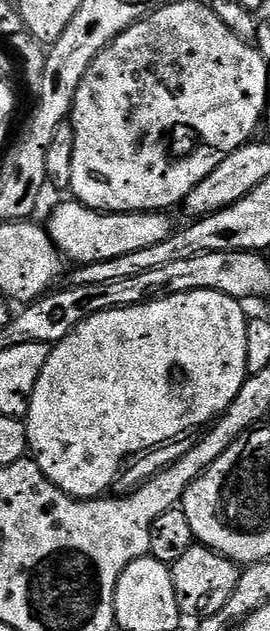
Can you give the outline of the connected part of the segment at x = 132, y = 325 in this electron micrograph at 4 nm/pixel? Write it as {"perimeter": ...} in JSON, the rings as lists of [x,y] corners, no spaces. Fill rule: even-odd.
{"perimeter":[[[197,290],[182,292],[176,296],[165,296],[158,300],[150,300],[147,304],[138,304],[132,308],[114,308],[108,312],[99,312],[89,317],[84,324],[79,324],[70,334],[54,345],[49,354],[49,362],[45,362],[45,370],[41,370],[41,378],[37,378],[37,386],[31,395],[31,405],[25,417],[27,426],[27,442],[37,467],[43,471],[45,478],[53,482],[65,494],[77,500],[93,500],[104,495],[103,492],[115,480],[119,467],[126,456],[135,456],[146,448],[159,448],[170,440],[178,438],[182,432],[190,428],[202,429],[223,415],[237,398],[241,386],[248,378],[247,359],[245,358],[245,334],[247,333],[248,313],[243,313],[244,305],[223,292]]]}

